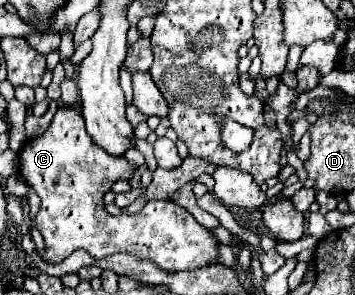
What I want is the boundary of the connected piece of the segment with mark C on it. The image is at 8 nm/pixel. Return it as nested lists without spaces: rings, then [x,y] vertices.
[[[60,106],[50,128],[38,136],[24,142],[24,148],[18,154],[20,160],[20,176],[26,180],[26,184],[40,196],[42,208],[36,216],[36,226],[44,238],[44,262],[48,264],[60,264],[64,258],[68,258],[74,250],[82,248],[86,250],[94,260],[100,260],[104,256],[116,254],[116,252],[128,252],[132,256],[138,256],[140,260],[152,260],[166,272],[176,270],[194,270],[206,264],[214,264],[216,260],[216,246],[218,242],[212,238],[212,234],[200,226],[194,216],[184,210],[182,206],[176,206],[172,200],[150,200],[140,212],[130,216],[110,216],[104,210],[104,192],[110,190],[110,186],[120,178],[130,178],[136,168],[132,168],[124,156],[110,156],[102,148],[98,148],[90,136],[86,134],[82,114],[76,108]]]

